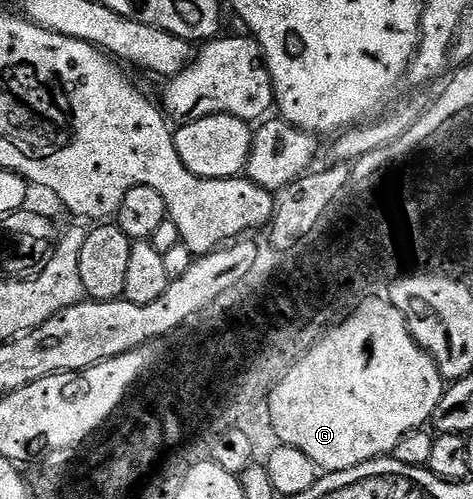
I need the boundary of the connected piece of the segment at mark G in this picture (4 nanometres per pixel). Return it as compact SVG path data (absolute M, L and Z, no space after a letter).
M383 297L365 300L343 324L338 324L301 357L269 397L272 427L280 444L301 449L324 472L353 469L358 463L390 456L405 433L432 422L445 390L437 365L415 344L405 317Z

